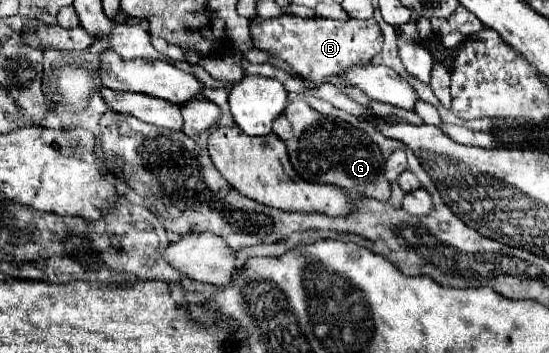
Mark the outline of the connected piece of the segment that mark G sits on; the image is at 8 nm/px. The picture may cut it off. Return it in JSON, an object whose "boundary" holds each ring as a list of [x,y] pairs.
{"boundary":[[[293,99],[289,101],[287,109],[273,121],[273,133],[285,141],[291,165],[305,181],[329,183],[341,187],[349,195],[389,201],[391,187],[383,173],[385,159],[365,131],[337,117],[323,117],[303,99]]]}

